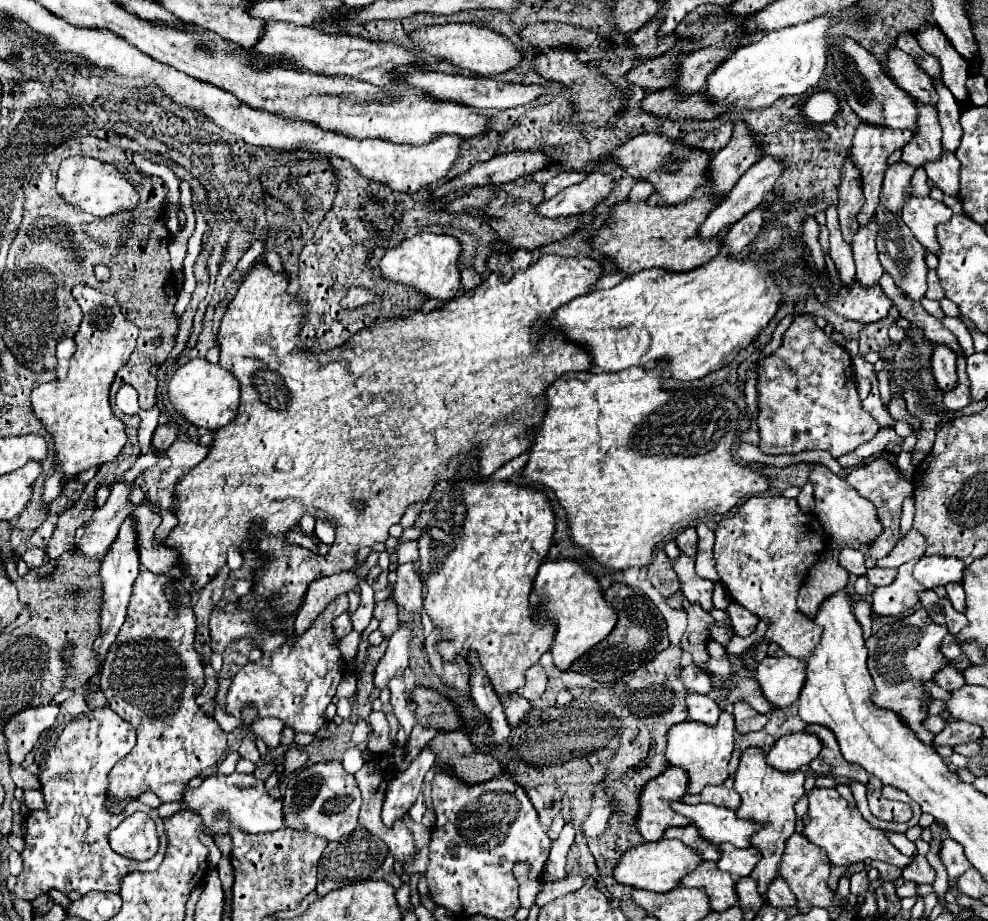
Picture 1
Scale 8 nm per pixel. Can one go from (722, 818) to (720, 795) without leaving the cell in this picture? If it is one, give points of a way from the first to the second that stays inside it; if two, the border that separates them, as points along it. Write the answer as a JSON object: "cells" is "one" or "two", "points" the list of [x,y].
{"cells":"two","points":[[682,801],[686,804],[691,805],[699,803],[715,804],[716,806],[723,806],[724,808],[729,808],[730,810],[736,811]]}

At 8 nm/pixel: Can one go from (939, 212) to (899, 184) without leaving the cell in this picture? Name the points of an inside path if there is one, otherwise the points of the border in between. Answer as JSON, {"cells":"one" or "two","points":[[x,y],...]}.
{"cells":"two","points":[[911,196],[906,200],[902,208],[902,220],[910,228],[918,242],[921,242],[926,247],[927,252]]}

